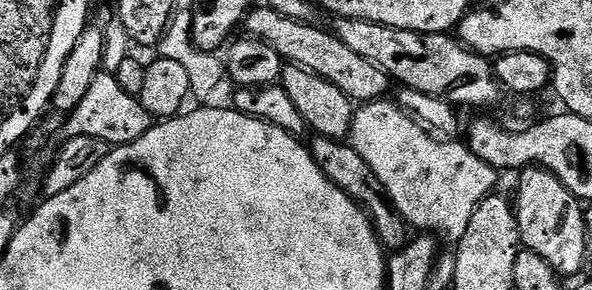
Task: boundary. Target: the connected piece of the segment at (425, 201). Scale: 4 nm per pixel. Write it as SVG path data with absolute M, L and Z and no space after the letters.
M389 99L362 104L354 112L347 138L383 183L402 222L410 221L417 231L436 231L442 238L459 243L467 235L467 223L471 223L479 203L494 192L498 174L470 151L468 144L453 140L457 139L438 139Z

